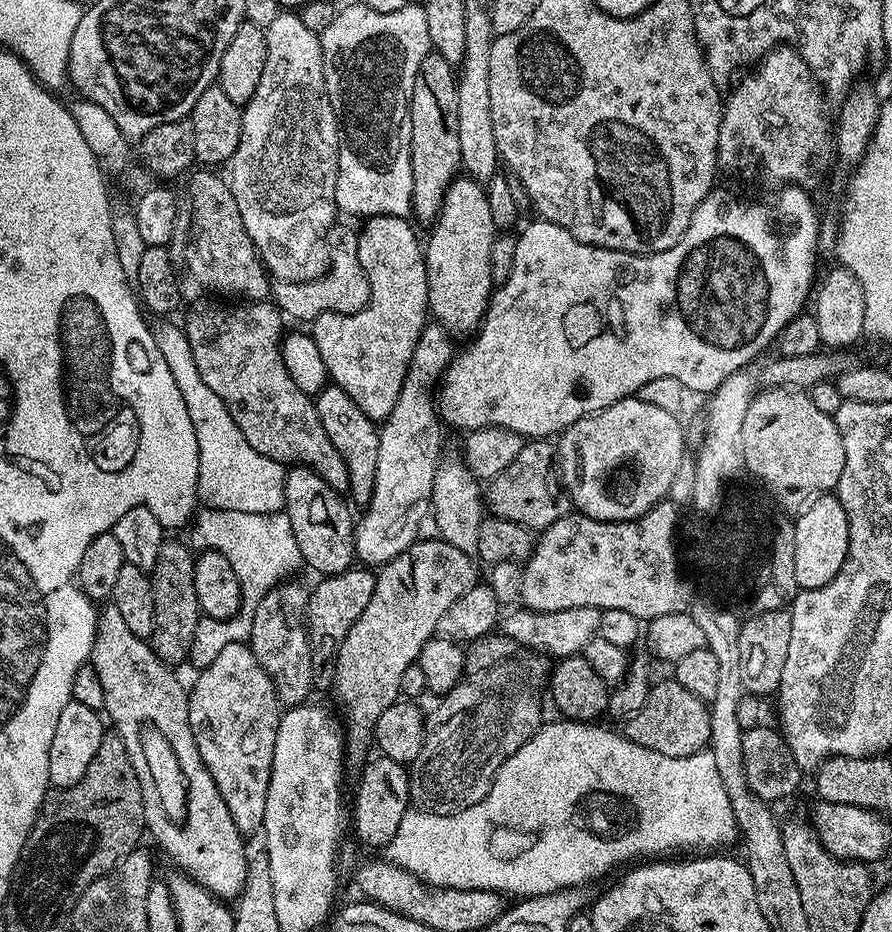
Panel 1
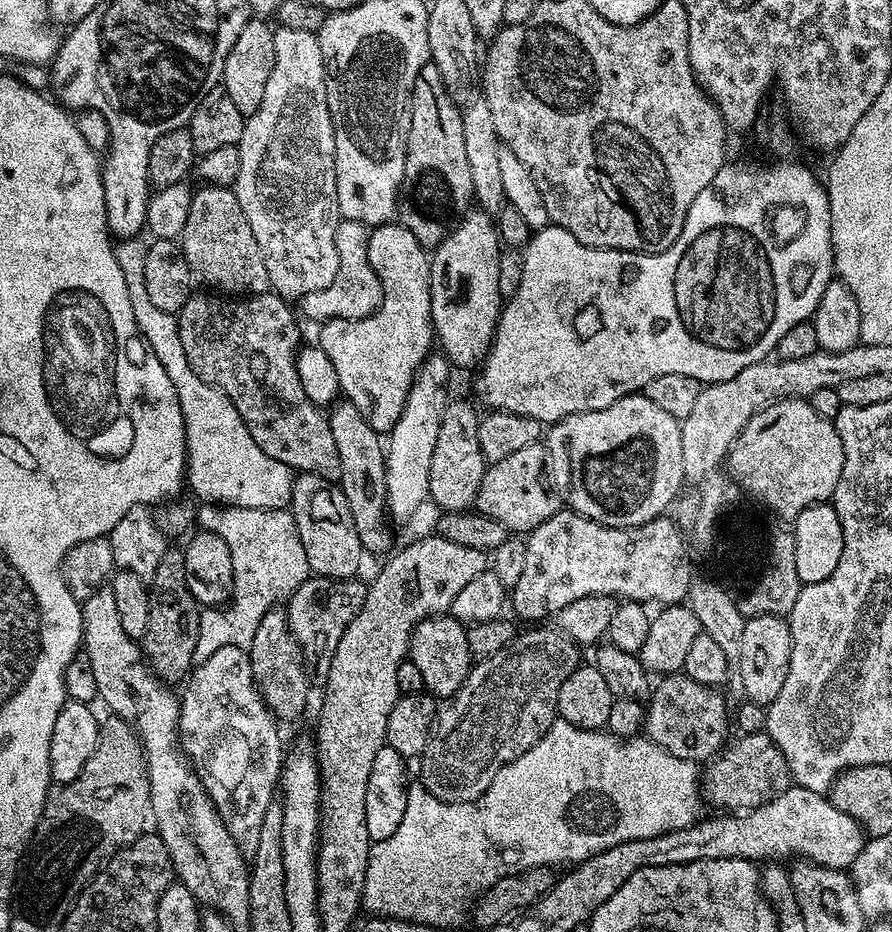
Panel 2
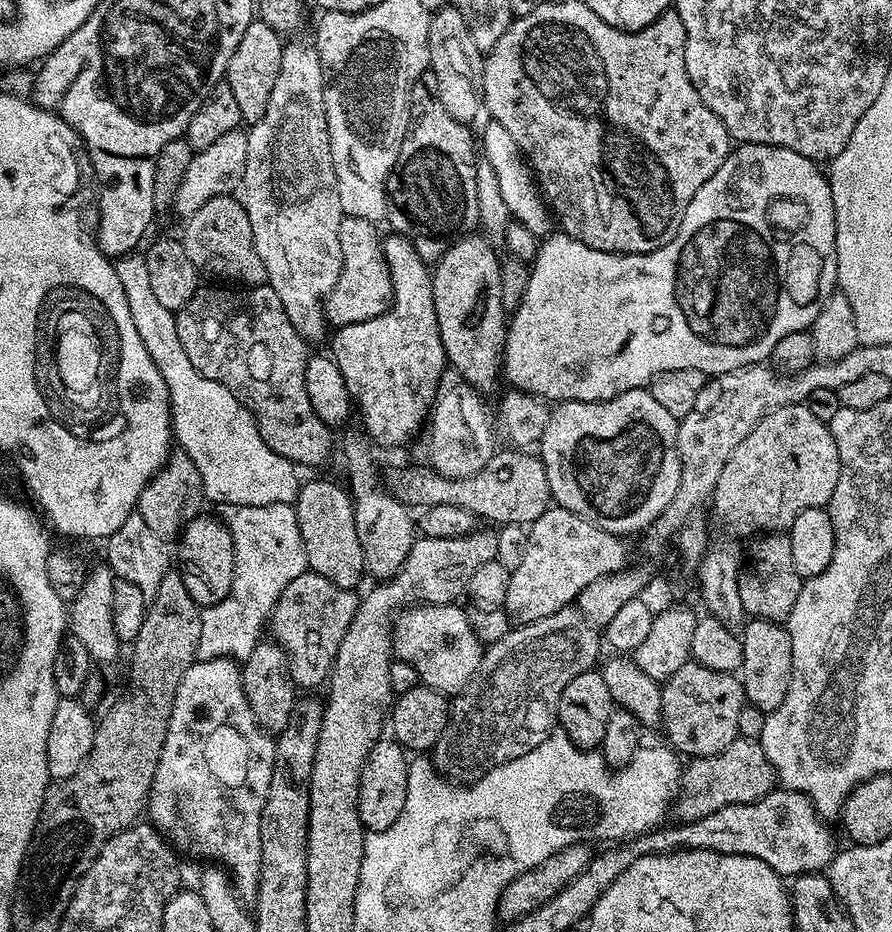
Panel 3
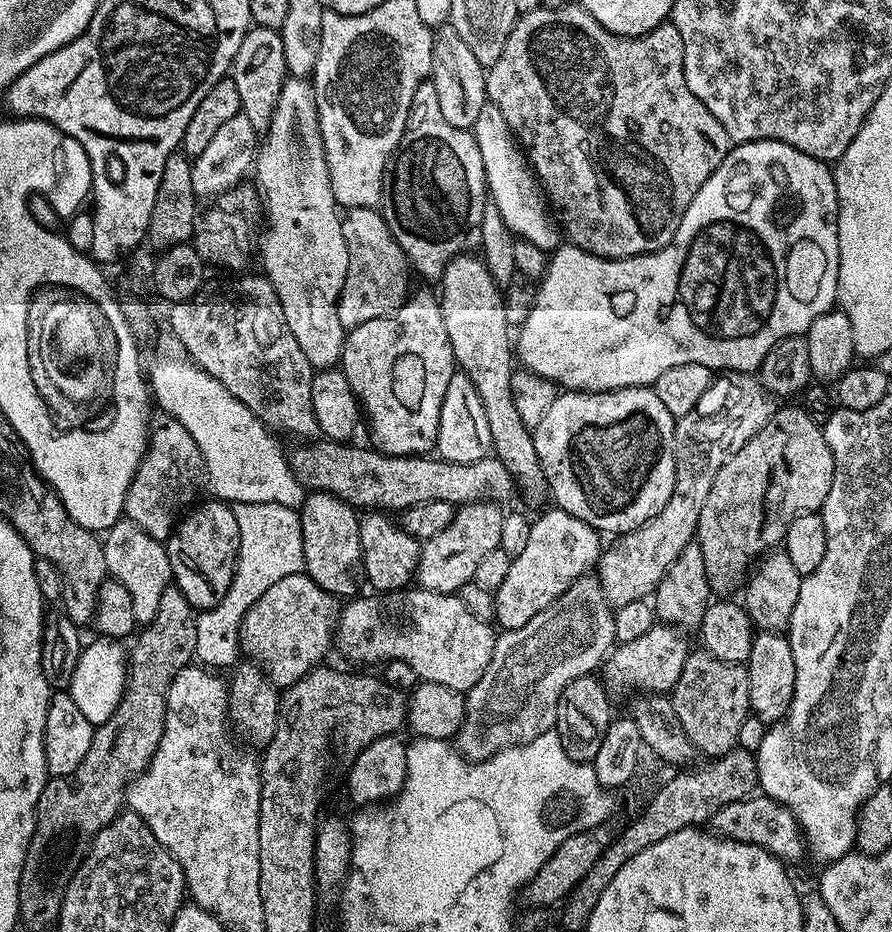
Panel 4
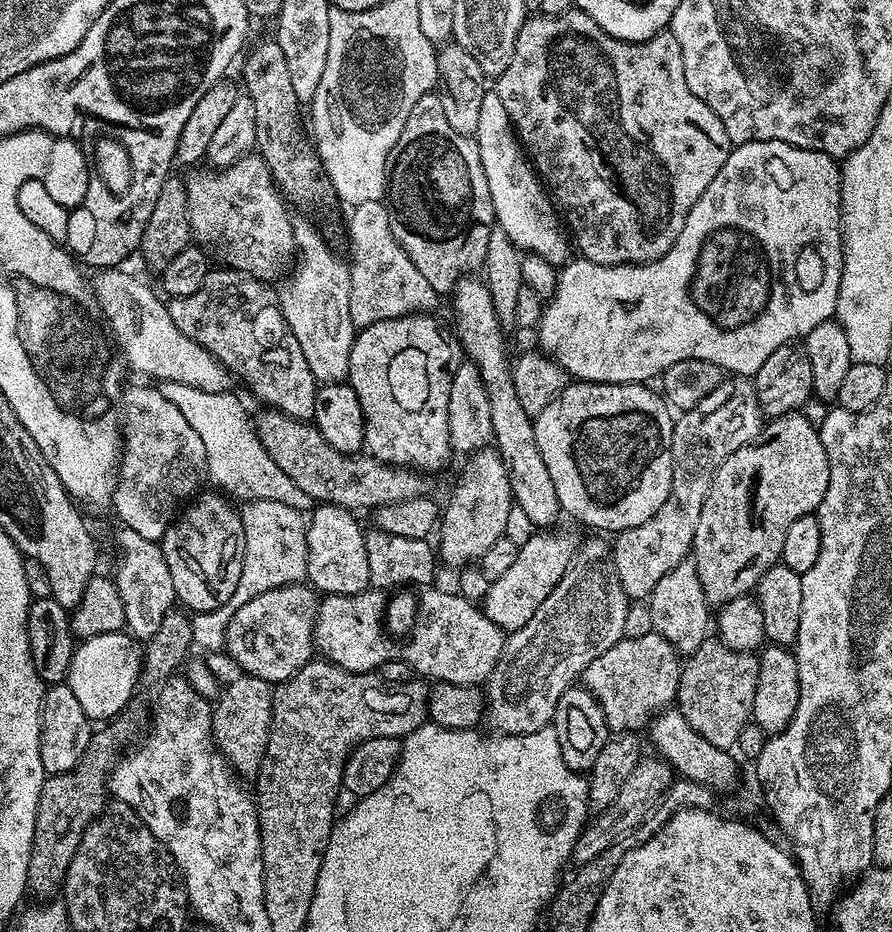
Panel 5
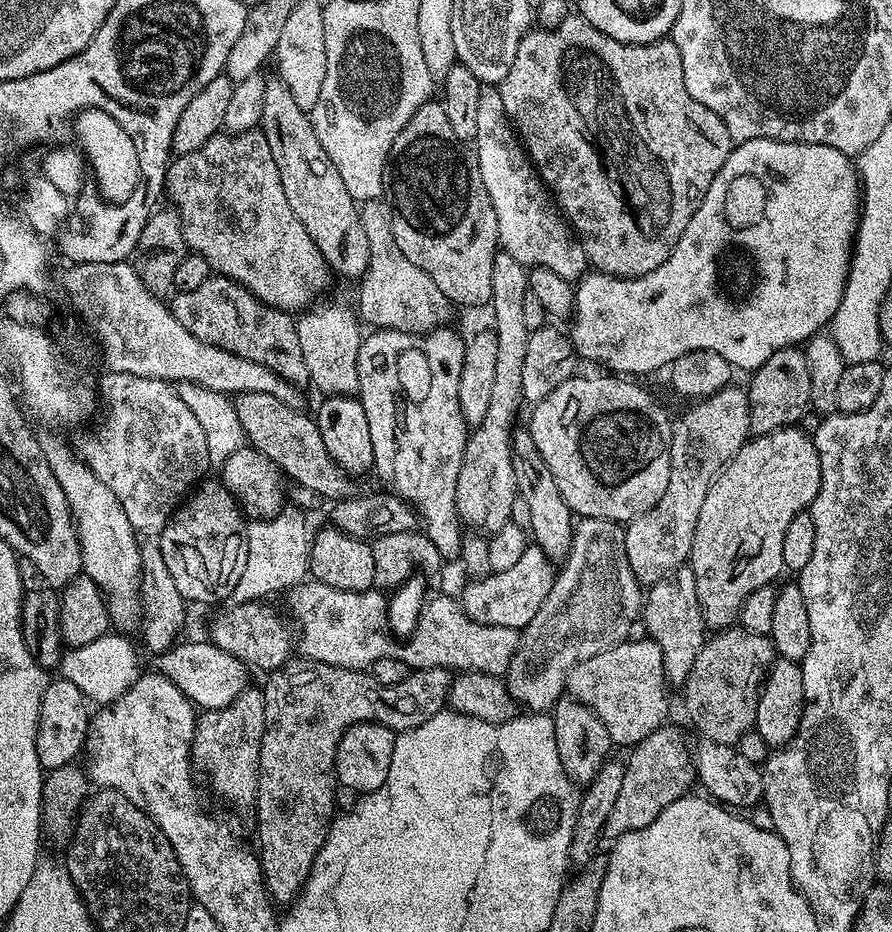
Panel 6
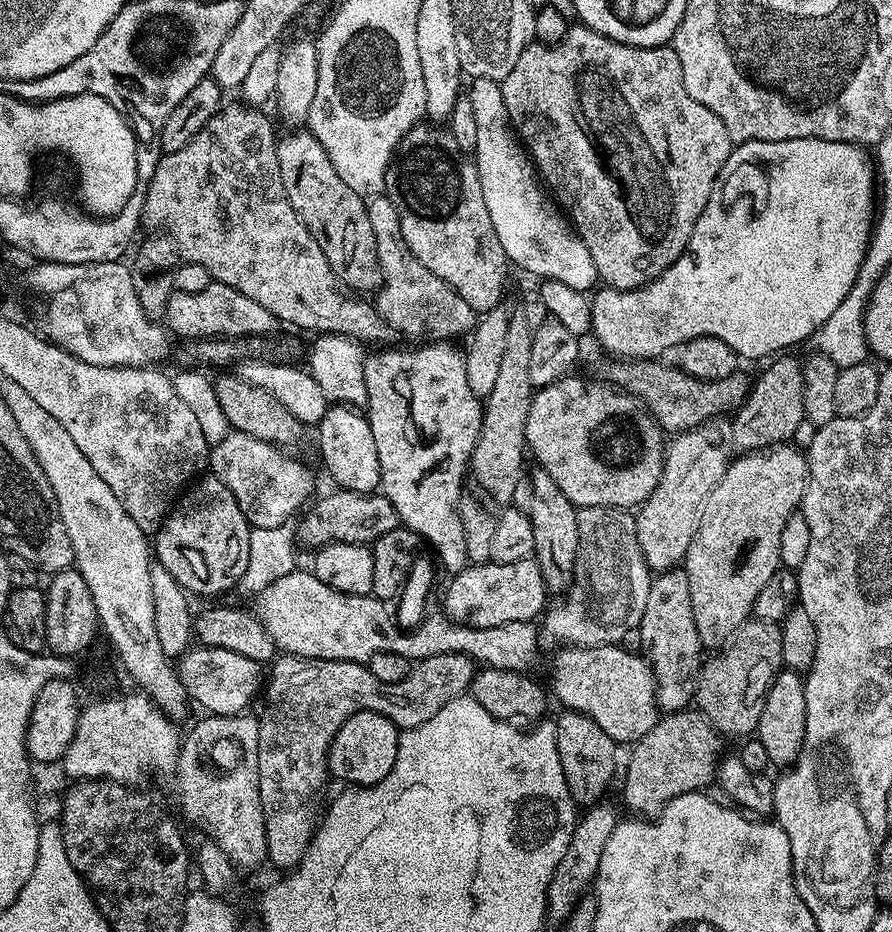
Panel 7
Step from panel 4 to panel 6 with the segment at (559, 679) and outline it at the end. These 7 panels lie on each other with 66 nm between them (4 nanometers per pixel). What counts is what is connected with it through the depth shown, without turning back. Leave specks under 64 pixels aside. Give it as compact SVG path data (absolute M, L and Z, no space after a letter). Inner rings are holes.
M577 519L572 529L568 559L557 571L554 586L550 594L546 594L546 602L538 606L538 614L534 614L534 618L530 618L528 625L520 632L520 644L514 658L510 658L506 673L509 697L519 707L520 704L524 707L521 709L532 714L544 714L555 708L556 701L565 695L571 668L586 658L594 658L594 654L602 654L602 650L625 643L630 624L641 619L644 597L642 586L637 582L634 570L630 570L630 562L626 558L624 528L615 520Z

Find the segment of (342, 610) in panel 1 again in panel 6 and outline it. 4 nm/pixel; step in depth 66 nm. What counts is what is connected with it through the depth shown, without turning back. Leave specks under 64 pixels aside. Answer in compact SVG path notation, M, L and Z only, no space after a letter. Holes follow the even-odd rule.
M236 604L233 608L226 609L213 622L210 641L249 669L261 668L261 673L267 674L288 663L293 655L294 636L290 631L289 621L285 620L268 604Z

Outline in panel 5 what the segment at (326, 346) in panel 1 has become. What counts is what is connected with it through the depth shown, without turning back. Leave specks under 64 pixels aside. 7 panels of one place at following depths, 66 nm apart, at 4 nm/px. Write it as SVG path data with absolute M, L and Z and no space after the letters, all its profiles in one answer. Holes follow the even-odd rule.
M417 314L415 316L403 316L386 322L374 322L370 326L359 329L356 334L356 341L350 350L350 370L348 371L347 383L352 385L354 394L358 394L358 402L362 402L362 414L364 415L364 448L367 455L373 456L383 464L395 464L398 468L415 470L420 474L436 472L448 464L448 459L454 456L450 436L450 415L447 407L450 403L451 378L458 370L462 361L462 349L460 337L456 335L451 327L448 328L440 320L435 320L432 314Z

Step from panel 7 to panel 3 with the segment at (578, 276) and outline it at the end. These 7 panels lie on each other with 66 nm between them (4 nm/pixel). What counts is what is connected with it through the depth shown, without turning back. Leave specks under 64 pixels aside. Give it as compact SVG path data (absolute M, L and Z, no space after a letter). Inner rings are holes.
M489 119L487 123L484 128L482 154L490 162L494 175L498 178L498 187L502 190L502 199L506 201L506 210L510 210L513 220L522 222L522 226L527 226L530 234L541 238L547 237L553 231L554 217L540 191L539 184L536 183L531 164L522 154L518 142L514 142L514 137L499 122Z

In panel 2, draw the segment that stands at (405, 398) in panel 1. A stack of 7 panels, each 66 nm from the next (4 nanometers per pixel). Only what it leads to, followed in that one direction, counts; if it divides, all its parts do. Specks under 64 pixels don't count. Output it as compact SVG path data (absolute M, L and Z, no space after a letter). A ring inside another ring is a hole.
M436 350L429 354L416 371L406 406L392 431L386 436L386 494L388 495L387 515L396 520L408 520L429 499L428 484L430 480L431 459L434 444L439 434L444 407L450 396L444 393L448 384L450 365L447 356Z

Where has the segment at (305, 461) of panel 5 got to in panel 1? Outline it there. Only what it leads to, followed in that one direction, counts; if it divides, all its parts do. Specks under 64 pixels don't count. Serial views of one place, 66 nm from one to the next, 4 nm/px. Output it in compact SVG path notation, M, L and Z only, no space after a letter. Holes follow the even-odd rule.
M532 438L524 443L514 462L487 481L486 508L491 515L518 522L529 530L546 529L569 515L570 501L558 471L556 444L548 438Z

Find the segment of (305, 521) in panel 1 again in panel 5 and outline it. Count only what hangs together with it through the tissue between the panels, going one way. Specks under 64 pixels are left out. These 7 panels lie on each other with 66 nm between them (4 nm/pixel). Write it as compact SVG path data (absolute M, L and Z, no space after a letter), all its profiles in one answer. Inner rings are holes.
M316 504L307 517L307 583L324 596L353 596L369 591L370 565L366 558L365 529L342 506Z

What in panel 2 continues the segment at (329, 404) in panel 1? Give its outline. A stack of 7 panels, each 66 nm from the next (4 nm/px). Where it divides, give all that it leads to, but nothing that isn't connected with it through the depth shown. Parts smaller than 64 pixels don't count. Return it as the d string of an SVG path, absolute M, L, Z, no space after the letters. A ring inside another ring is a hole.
M341 399L331 405L327 418L330 434L334 434L334 446L338 446L338 462L340 463L338 483L342 494L346 494L346 502L350 506L350 518L354 518L354 530L358 530L360 544L365 553L372 554L372 552L384 551L387 553L393 545L391 546L391 534L384 529L384 520L386 521L388 510L388 495L386 494L386 462L384 461L386 448L382 443L381 433L376 432L374 426L370 426L370 422L366 422L366 418L362 418L358 406L354 406L346 399Z

